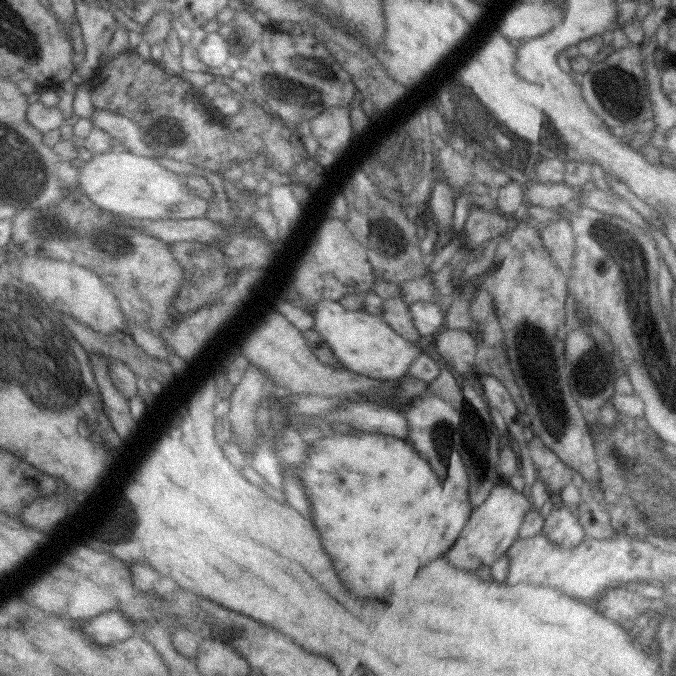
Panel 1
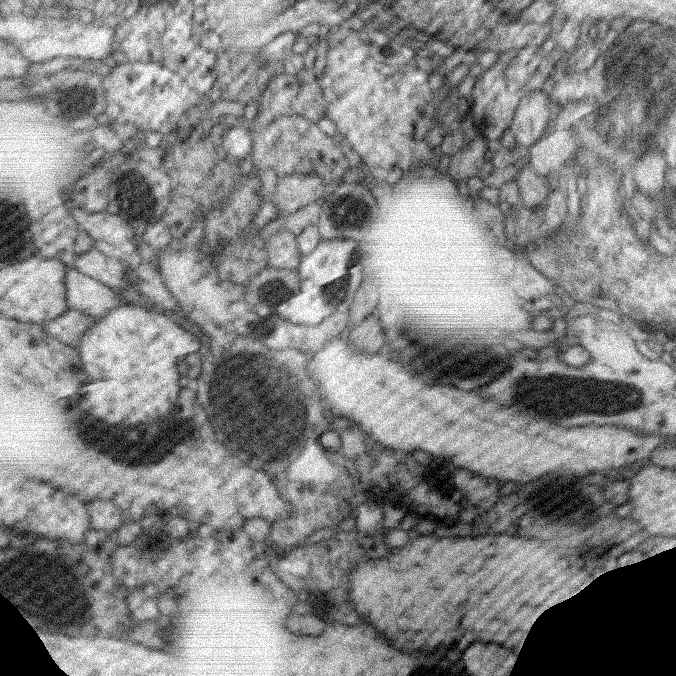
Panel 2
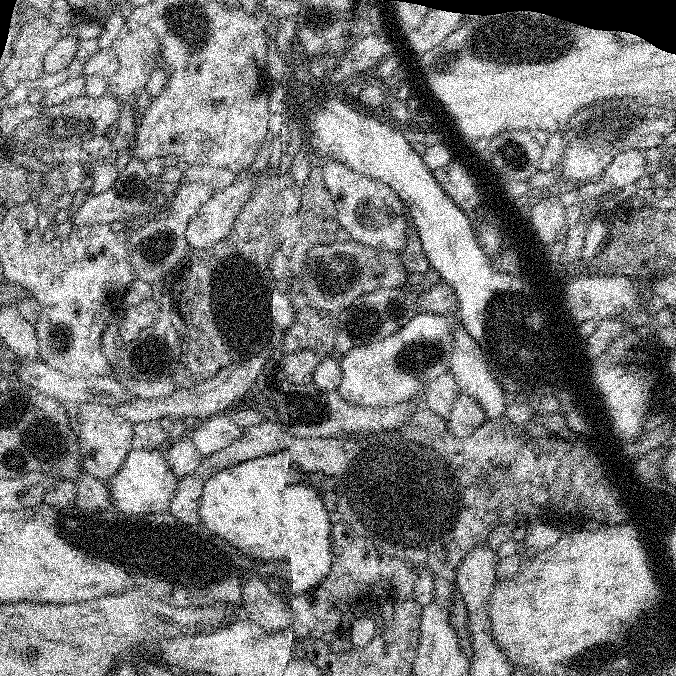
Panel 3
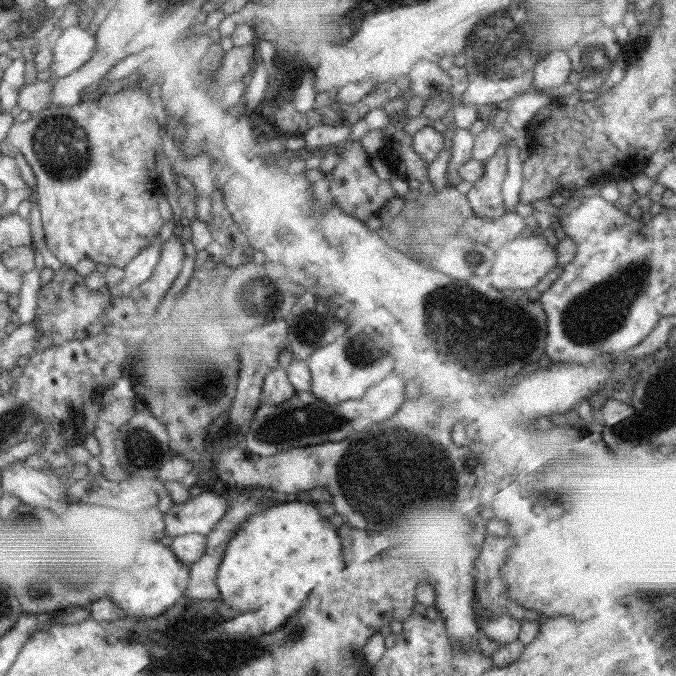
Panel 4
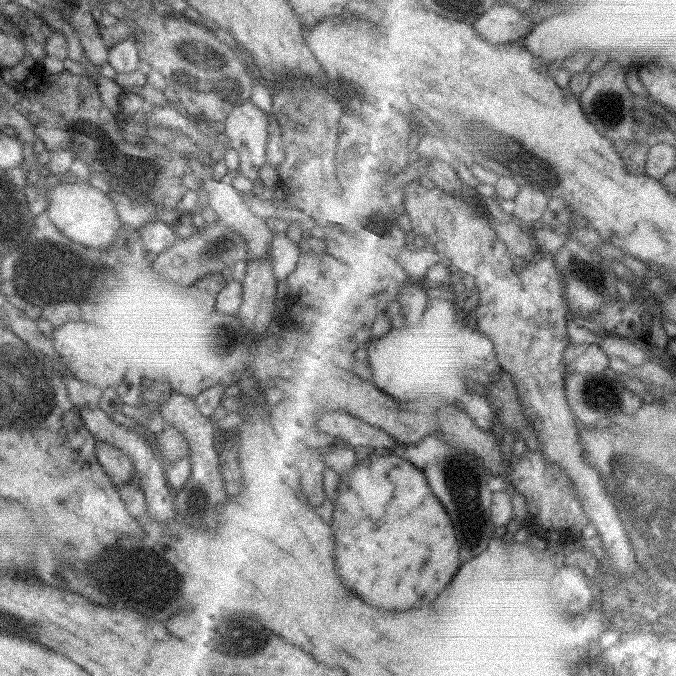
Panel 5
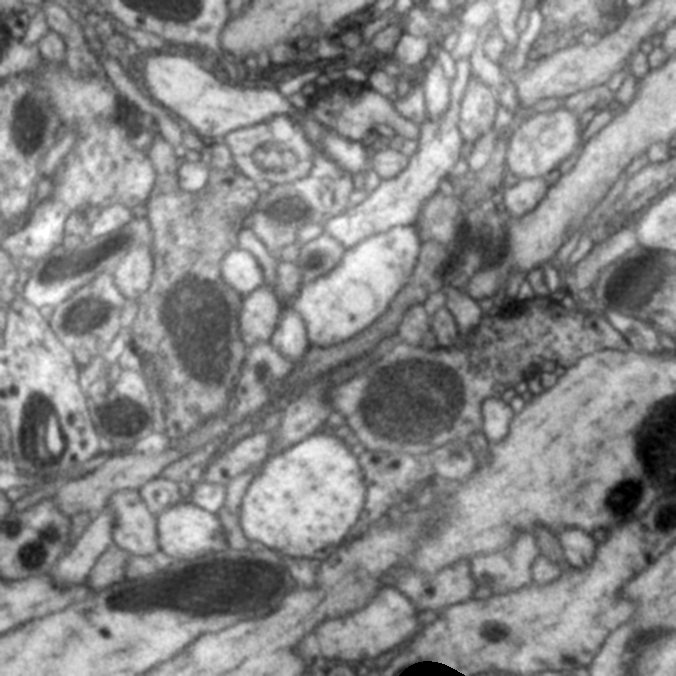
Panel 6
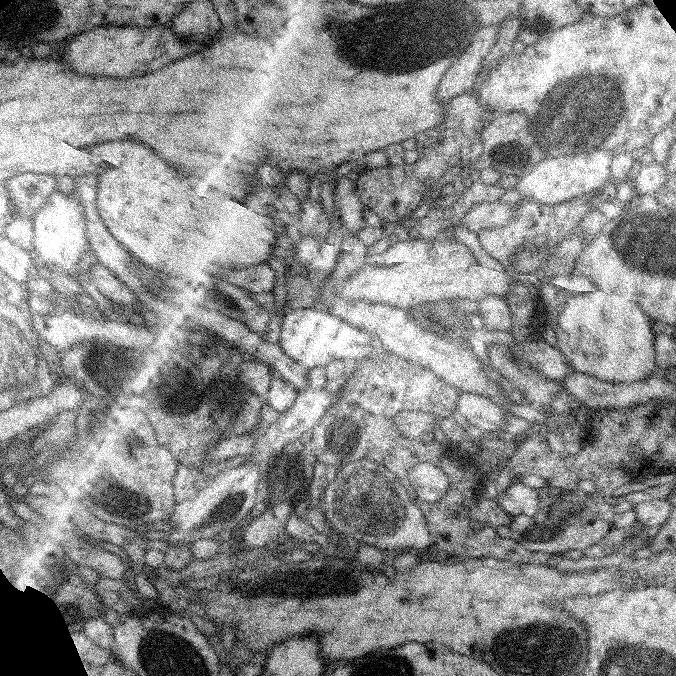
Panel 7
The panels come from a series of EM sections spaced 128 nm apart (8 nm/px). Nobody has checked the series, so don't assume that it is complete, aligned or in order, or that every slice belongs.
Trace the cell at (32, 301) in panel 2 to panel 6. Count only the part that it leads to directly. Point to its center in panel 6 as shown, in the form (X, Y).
(188, 532)

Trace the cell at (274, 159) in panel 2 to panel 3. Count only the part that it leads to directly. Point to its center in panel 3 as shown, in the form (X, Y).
(337, 275)

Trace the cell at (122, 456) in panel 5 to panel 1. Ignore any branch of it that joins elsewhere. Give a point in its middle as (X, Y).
(118, 410)

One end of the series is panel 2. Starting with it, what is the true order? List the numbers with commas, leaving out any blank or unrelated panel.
2, 4, 3, 6, 7, 1, 5

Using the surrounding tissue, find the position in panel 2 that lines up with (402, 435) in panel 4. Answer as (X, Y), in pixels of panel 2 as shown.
(294, 379)

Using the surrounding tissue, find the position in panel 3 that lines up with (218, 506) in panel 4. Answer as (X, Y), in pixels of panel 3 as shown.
(215, 429)

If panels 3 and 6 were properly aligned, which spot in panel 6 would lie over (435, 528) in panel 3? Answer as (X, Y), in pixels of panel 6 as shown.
(453, 415)

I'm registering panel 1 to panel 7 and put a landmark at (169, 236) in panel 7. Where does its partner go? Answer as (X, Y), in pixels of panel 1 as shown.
(422, 506)

